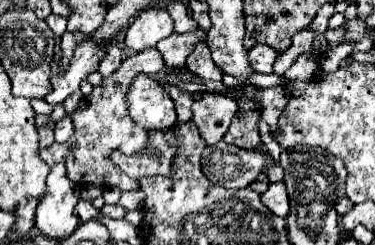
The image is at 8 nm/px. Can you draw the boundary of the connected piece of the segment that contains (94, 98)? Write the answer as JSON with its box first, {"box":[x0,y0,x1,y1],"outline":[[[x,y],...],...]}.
{"box":[39,48,165,190],"outline":[[[147,48],[145,52],[137,52],[135,56],[129,56],[127,60],[123,60],[121,66],[111,76],[103,78],[101,86],[95,86],[93,92],[89,96],[85,96],[79,102],[77,110],[71,114],[73,128],[75,128],[73,136],[63,144],[53,144],[45,150],[39,150],[39,156],[49,166],[63,162],[67,168],[67,178],[71,182],[75,182],[77,186],[95,184],[95,186],[103,186],[103,188],[117,186],[121,190],[139,190],[139,182],[125,176],[111,162],[111,152],[119,150],[127,156],[133,156],[145,148],[149,134],[145,128],[133,124],[129,110],[127,110],[127,98],[125,96],[127,96],[127,90],[129,90],[129,86],[137,74],[155,74],[155,72],[161,72],[163,68],[165,68],[165,62],[163,62],[157,48]]]}

